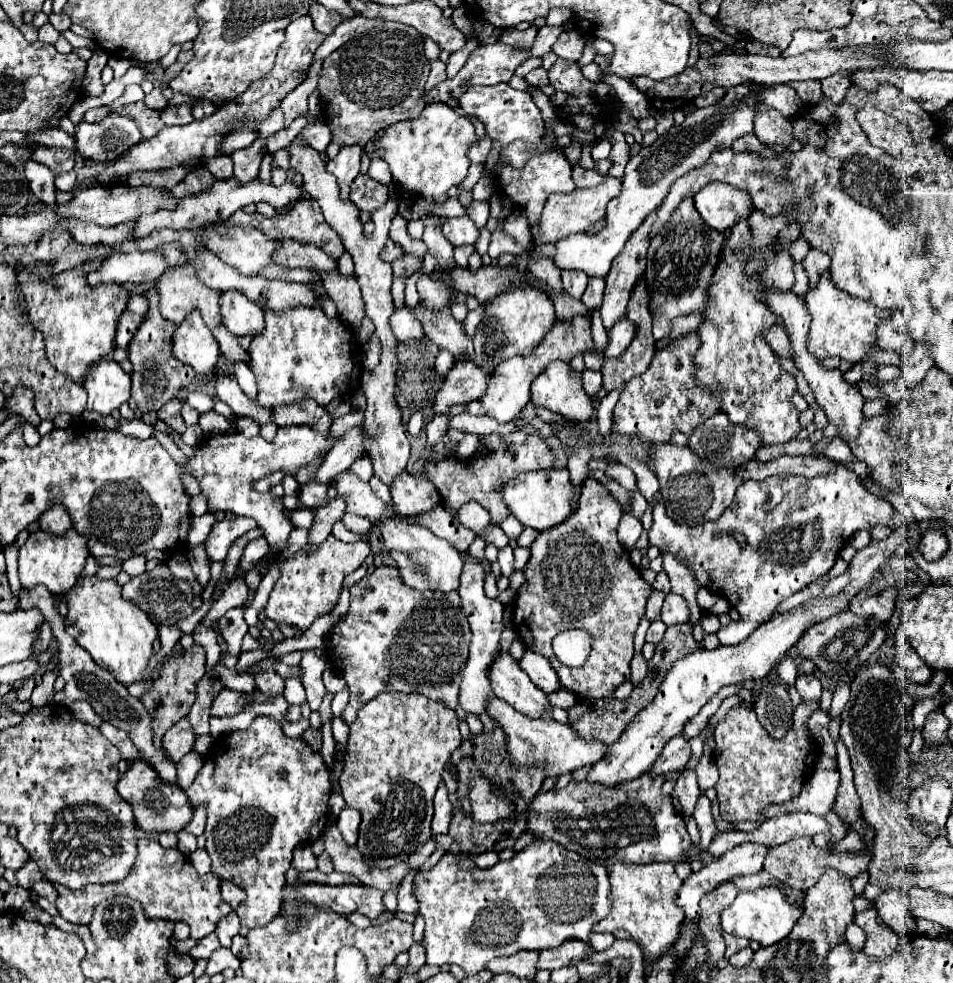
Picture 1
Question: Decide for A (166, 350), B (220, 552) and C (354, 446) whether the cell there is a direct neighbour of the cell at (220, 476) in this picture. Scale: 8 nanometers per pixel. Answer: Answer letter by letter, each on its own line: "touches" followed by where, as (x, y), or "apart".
A: apart
B: touches (248, 517)
C: touches (336, 443)

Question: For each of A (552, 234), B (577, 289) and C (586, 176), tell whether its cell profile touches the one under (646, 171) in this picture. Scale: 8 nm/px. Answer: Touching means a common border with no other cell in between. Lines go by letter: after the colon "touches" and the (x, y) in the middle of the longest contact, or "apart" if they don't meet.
A: touches (610, 200)
B: touches (577, 269)
C: apart

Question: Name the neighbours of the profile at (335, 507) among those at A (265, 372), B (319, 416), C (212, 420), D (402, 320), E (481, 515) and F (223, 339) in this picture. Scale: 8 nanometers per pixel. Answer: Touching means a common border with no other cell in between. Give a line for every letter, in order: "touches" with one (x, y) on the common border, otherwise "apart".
A: apart
B: apart
C: apart
D: apart
E: apart
F: apart

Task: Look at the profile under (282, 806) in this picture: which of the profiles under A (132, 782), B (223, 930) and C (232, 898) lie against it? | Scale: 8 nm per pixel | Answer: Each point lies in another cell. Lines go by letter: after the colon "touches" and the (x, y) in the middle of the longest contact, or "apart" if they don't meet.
A: touches (188, 799)
B: touches (238, 918)
C: touches (240, 888)

